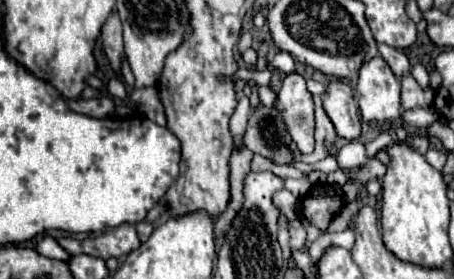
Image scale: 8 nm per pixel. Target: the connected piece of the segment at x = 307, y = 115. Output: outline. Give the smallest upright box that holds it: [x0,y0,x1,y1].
[275,71,313,153]

